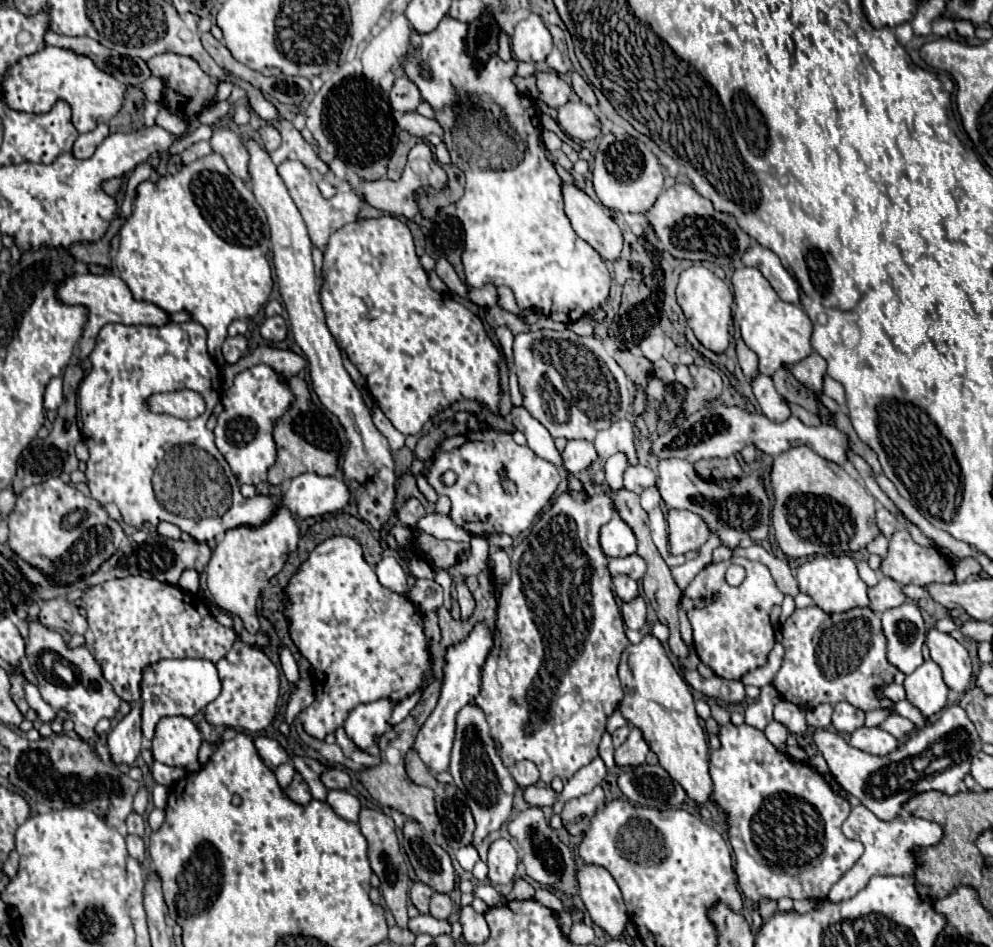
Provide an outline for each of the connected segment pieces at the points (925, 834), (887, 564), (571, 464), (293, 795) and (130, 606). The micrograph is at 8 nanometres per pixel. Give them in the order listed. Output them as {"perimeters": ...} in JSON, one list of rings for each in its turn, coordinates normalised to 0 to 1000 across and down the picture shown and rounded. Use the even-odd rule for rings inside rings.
{"perimeters":[[[[864,850],[858,854],[856,863],[850,867],[848,878],[856,886],[868,888],[870,901],[860,911],[860,916],[856,920],[852,920],[852,924],[836,939],[836,945],[832,949],[838,954],[846,954],[846,951],[860,947],[866,939],[872,937],[872,932],[880,924],[918,924],[922,918],[922,907],[918,905],[918,897],[928,894],[928,892],[933,892],[933,894],[943,892],[949,886],[949,873],[945,869],[920,863],[912,856],[906,856],[904,865],[888,867],[878,856],[874,856],[870,850]]],[[[904,559],[896,567],[894,586],[888,592],[886,601],[890,607],[910,618],[961,614],[961,601],[959,601],[957,590],[947,586],[943,580],[933,580],[933,578],[922,576],[912,559]]],[[[582,464],[582,466],[572,466],[570,474],[566,476],[566,485],[568,485],[568,495],[574,499],[584,499],[588,495],[592,495],[598,487],[600,487],[600,474],[594,466],[590,464]]],[[[298,816],[296,823],[294,823],[294,827],[288,831],[288,839],[290,839],[296,848],[300,848],[300,850],[310,850],[310,848],[314,846],[312,833],[310,833],[310,829],[308,829],[308,825],[304,823],[302,816]]],[[[127,609],[127,611],[114,611],[93,620],[79,633],[79,641],[87,645],[91,666],[95,668],[95,694],[103,704],[107,719],[115,725],[117,734],[129,742],[141,740],[141,717],[143,706],[151,700],[161,696],[185,696],[185,694],[203,694],[213,700],[224,696],[232,683],[236,681],[238,668],[230,662],[224,662],[205,635],[199,628],[191,628],[181,620],[147,611],[147,609]]]]}

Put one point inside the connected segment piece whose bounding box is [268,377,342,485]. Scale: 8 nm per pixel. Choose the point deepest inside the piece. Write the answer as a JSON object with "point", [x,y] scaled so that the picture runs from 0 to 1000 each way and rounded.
{"point":[308,465]}

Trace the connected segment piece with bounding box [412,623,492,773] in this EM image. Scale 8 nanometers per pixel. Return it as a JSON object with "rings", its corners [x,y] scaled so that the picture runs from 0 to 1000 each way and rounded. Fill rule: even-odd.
{"rings":[[[479,658],[477,664],[471,668],[471,673],[467,677],[461,677],[461,679],[449,683],[447,721],[445,721],[445,728],[443,728],[441,744],[433,753],[429,763],[423,768],[419,782],[415,787],[415,791],[431,808],[431,812],[435,816],[443,816],[443,814],[451,812],[453,791],[455,791],[457,770],[459,770],[459,753],[481,734],[481,730],[483,730],[483,706],[485,706],[485,702],[491,694],[493,683],[495,683],[495,666],[487,658]]]}

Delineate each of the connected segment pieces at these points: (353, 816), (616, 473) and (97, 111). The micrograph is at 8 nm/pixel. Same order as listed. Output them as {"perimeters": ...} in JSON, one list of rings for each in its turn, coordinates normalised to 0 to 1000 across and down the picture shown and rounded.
{"perimeters":[[[[330,835],[328,848],[336,854],[336,859],[342,865],[348,867],[361,867],[361,859],[363,859],[363,846],[359,839],[348,837],[348,835]]],[[[620,478],[616,480],[610,491],[608,491],[608,499],[610,499],[610,510],[614,512],[616,518],[624,518],[628,512],[626,512],[626,502],[628,502],[628,495],[632,493],[630,489],[630,480],[626,478]]],[[[44,50],[36,58],[22,60],[6,77],[4,96],[4,105],[12,115],[28,119],[44,119],[56,109],[56,105],[64,105],[73,113],[75,134],[81,140],[89,140],[95,138],[99,130],[109,130],[109,126],[121,117],[129,90],[99,73],[97,67],[87,58],[79,58],[62,50]]]]}

